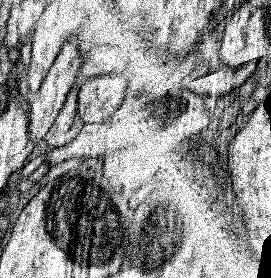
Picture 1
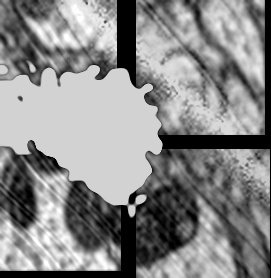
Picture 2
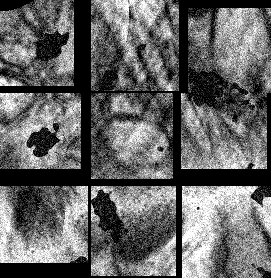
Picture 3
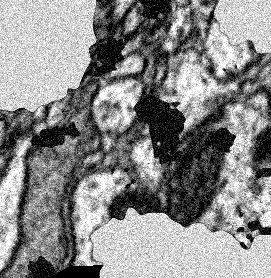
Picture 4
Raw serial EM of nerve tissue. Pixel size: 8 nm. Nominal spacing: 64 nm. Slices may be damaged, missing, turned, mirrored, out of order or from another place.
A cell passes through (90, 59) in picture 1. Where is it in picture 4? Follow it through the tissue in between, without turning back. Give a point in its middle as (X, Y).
(132, 65)

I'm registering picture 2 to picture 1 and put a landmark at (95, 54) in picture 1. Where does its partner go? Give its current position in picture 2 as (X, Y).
(198, 60)

